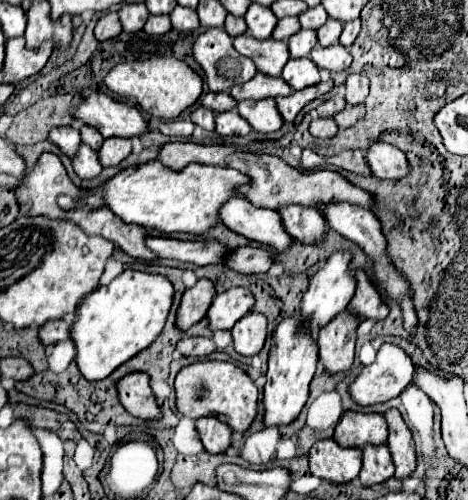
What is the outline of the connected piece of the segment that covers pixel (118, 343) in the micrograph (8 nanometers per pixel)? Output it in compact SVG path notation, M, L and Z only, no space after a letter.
M125 269L107 287L99 287L77 307L77 319L71 327L71 341L75 343L75 363L87 381L101 381L109 377L119 365L149 347L161 333L173 303L173 285L161 275Z

